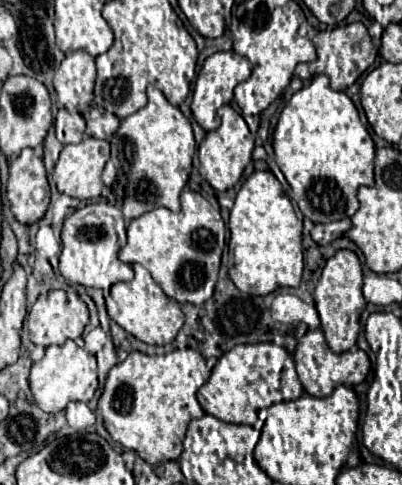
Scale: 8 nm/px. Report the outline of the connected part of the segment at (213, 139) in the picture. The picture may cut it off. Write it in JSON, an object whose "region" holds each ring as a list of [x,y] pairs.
{"region":[[[230,104],[222,106],[218,114],[220,114],[220,126],[206,134],[206,138],[197,148],[197,155],[200,161],[198,169],[200,175],[208,180],[208,184],[214,190],[222,192],[232,188],[240,180],[244,168],[250,164],[252,150],[254,150],[254,136],[250,134],[244,118]]]}

